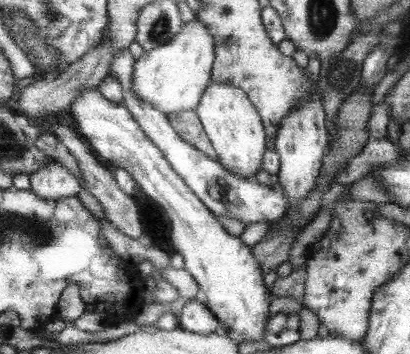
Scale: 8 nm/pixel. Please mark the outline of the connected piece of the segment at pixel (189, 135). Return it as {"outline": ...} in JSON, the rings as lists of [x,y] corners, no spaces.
{"outline":[[[181,112],[171,115],[169,118],[178,134],[187,143],[194,144],[195,147],[199,148],[199,151],[206,153],[211,159],[218,159],[213,142],[196,112]]]}

